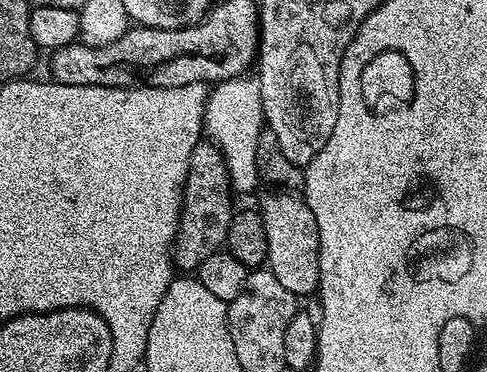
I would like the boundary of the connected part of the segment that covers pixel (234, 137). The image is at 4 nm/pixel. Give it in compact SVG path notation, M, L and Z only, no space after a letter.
M244 76L216 82L210 87L207 107L203 117L206 137L223 154L227 171L231 177L231 189L247 194L257 183L255 147L264 129L263 105L259 99L259 83L254 77Z

